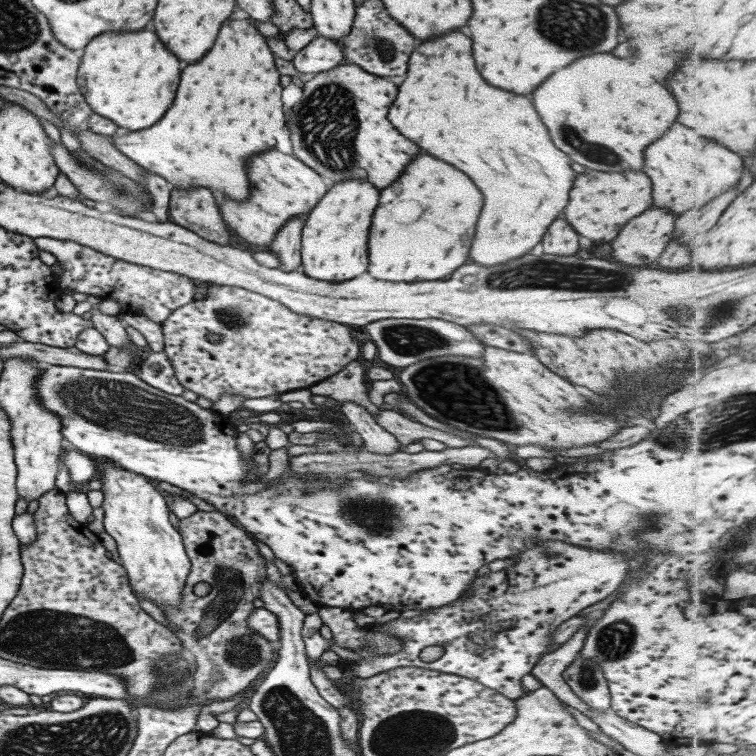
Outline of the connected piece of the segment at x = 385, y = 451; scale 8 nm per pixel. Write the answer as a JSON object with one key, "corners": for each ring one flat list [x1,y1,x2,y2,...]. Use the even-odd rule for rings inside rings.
{"corners":[[340,402,339,410,349,422,348,427,362,439,362,450,370,453,388,455,397,452,398,440,384,428,381,428,367,409,354,402]]}

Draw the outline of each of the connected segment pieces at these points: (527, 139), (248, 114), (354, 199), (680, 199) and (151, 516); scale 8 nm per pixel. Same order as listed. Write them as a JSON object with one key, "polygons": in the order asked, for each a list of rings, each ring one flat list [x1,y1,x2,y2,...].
{"polygons":[[[447,32,443,36,437,36,437,38,431,38,431,40,425,40,421,42,411,54,409,54,409,62,407,62,407,74,405,74,405,80,399,84,397,88,397,96,395,96,395,102,391,104,389,108,389,114,387,114,387,120,405,136,409,138,411,142,415,142,421,150,425,150,427,154,455,166,457,170,461,170,463,174,467,174,473,184,479,188,479,192,483,194,483,210,479,214,479,220,477,220,477,228,475,228,475,238,471,242,471,250,469,250,469,258,477,264,481,264,483,267,493,266,493,264,505,264,511,260,519,259,525,253,529,253,531,249,539,245,545,228,555,220,555,216,563,210,563,206,567,204,567,192,571,190,571,184,573,184,573,178,575,178,575,172,569,168,569,158,559,152,555,146,553,146,549,133,545,128,545,125,539,120,539,115,535,114,531,102,519,94,511,94,511,92,505,92,505,90,499,90,499,88,493,88,489,84,485,84,485,80,479,76,479,72,475,70,473,66,473,58,471,58,471,40,461,34,461,32]],[[250,17,246,19,229,19,223,21,219,27,219,32,210,46,211,50,207,50,207,54,203,54,203,58,199,58,199,62,195,64,189,64,181,70,179,74,179,86,177,86,177,92,175,92,175,98,169,106,169,110,163,114,161,118,154,125,147,127,146,129,134,130,133,132,117,133,110,136,113,139,114,147,121,151,130,161,133,161,136,165,139,165,147,172,152,172,163,176,169,184,173,184,175,188,181,189,187,188,187,186,203,186,203,188,209,188,209,190,221,190,221,194,233,198,233,200,243,200,247,198,247,176,245,176,245,160,255,154,255,152,263,152,263,150,269,150,275,146,275,134,279,132,279,128,283,126,283,111,281,111,281,100,279,100,279,92,281,92,281,86,279,86,279,72,276,66,273,66,273,60,275,55,269,51,265,37,257,30,256,22]],[[365,179,334,182,311,207,300,233,300,269,321,282,345,282,367,268,367,231,380,190]],[[673,122,669,130,649,144,643,152,643,172,651,180,653,206,667,208,673,214,681,214,689,208,703,208,713,198,727,192,743,178,743,158,723,144,705,136,693,136,683,124]],[[96,459,97,478,103,493,102,528,115,542,120,565,125,569,132,592,143,596,155,606,176,607,180,600,180,590,184,585,190,562,182,536,169,523,168,506,161,492,147,481,147,477,125,470,109,460]]]}

